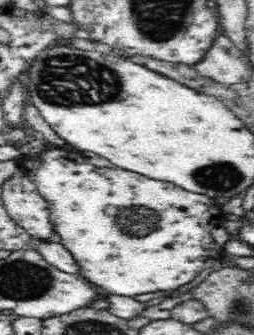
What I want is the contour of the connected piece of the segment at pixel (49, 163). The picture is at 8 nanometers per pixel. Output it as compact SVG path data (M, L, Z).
M54 149L46 153L42 161L30 161L28 157L16 161L48 203L49 221L60 235L61 244L78 260L82 276L90 282L112 295L126 297L158 290L173 291L192 282L223 256L223 247L216 244L212 229L220 225L225 216L214 199L188 192L172 182L157 181L120 168L96 167L87 161L71 160L65 154Z

